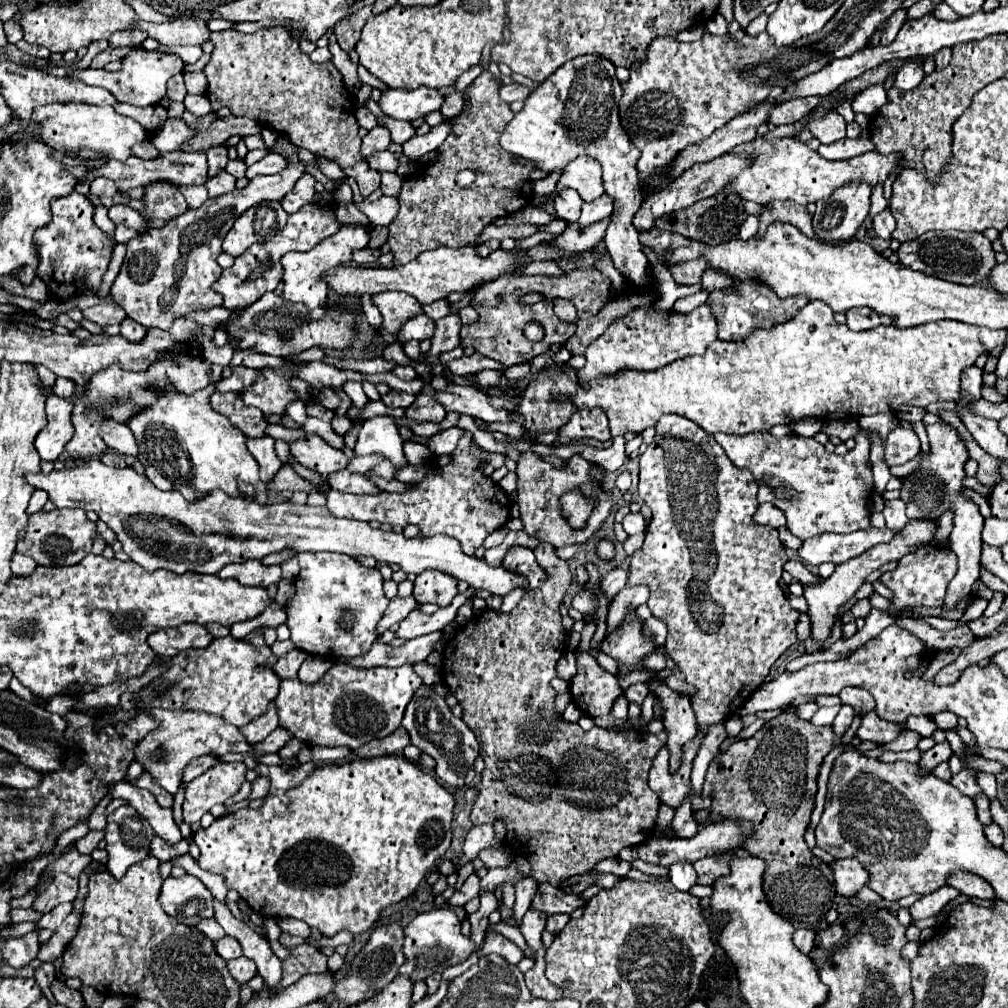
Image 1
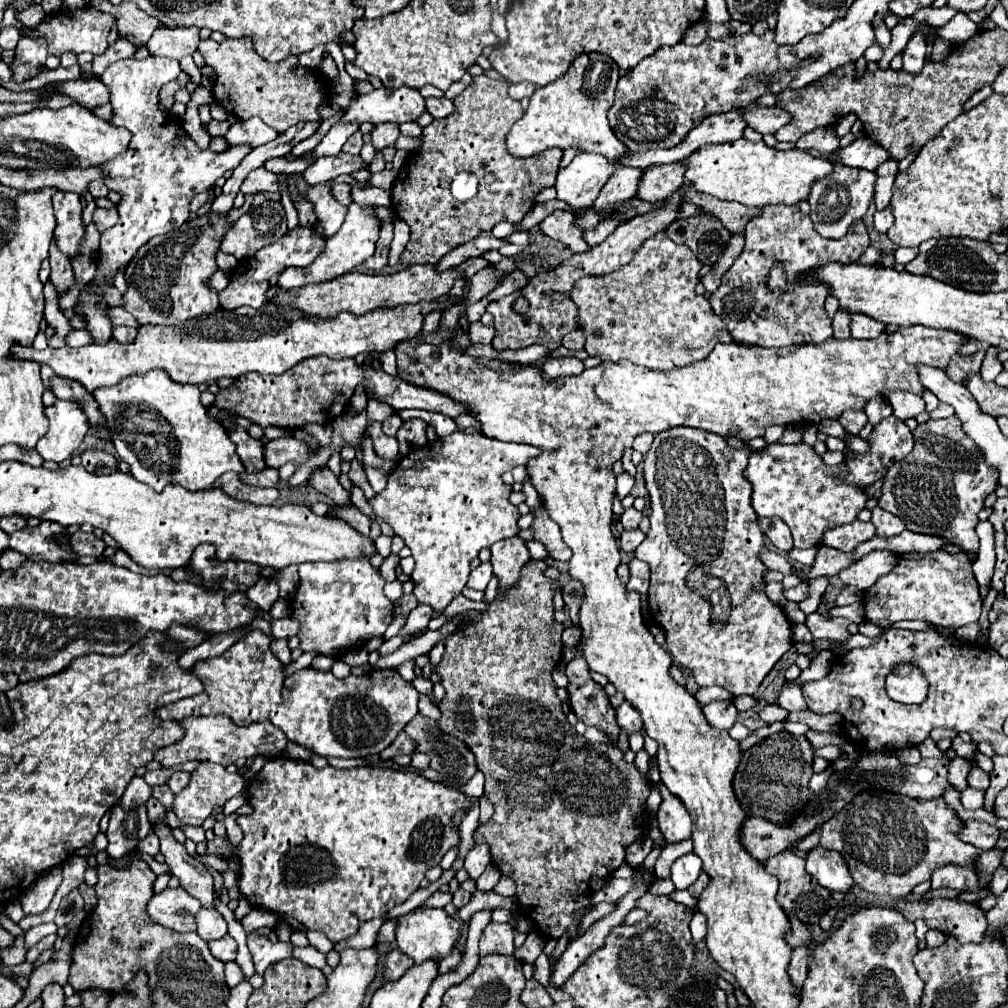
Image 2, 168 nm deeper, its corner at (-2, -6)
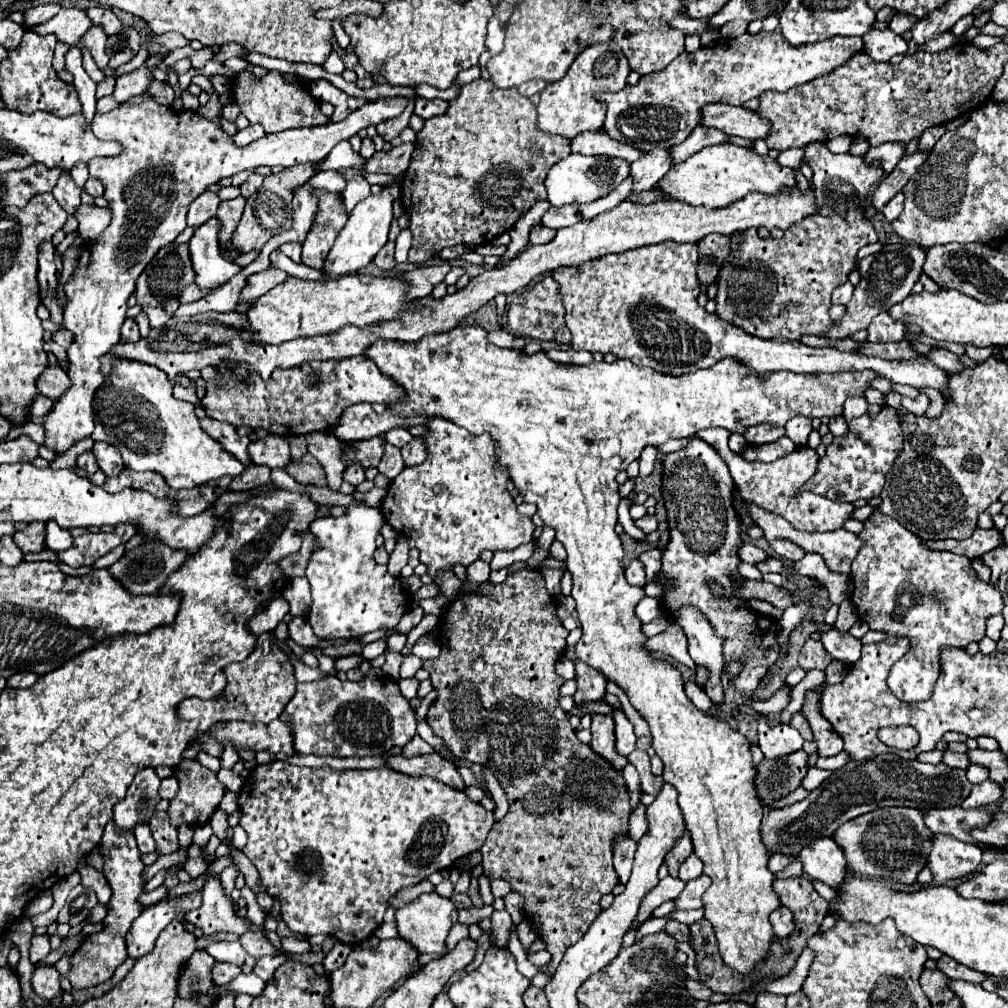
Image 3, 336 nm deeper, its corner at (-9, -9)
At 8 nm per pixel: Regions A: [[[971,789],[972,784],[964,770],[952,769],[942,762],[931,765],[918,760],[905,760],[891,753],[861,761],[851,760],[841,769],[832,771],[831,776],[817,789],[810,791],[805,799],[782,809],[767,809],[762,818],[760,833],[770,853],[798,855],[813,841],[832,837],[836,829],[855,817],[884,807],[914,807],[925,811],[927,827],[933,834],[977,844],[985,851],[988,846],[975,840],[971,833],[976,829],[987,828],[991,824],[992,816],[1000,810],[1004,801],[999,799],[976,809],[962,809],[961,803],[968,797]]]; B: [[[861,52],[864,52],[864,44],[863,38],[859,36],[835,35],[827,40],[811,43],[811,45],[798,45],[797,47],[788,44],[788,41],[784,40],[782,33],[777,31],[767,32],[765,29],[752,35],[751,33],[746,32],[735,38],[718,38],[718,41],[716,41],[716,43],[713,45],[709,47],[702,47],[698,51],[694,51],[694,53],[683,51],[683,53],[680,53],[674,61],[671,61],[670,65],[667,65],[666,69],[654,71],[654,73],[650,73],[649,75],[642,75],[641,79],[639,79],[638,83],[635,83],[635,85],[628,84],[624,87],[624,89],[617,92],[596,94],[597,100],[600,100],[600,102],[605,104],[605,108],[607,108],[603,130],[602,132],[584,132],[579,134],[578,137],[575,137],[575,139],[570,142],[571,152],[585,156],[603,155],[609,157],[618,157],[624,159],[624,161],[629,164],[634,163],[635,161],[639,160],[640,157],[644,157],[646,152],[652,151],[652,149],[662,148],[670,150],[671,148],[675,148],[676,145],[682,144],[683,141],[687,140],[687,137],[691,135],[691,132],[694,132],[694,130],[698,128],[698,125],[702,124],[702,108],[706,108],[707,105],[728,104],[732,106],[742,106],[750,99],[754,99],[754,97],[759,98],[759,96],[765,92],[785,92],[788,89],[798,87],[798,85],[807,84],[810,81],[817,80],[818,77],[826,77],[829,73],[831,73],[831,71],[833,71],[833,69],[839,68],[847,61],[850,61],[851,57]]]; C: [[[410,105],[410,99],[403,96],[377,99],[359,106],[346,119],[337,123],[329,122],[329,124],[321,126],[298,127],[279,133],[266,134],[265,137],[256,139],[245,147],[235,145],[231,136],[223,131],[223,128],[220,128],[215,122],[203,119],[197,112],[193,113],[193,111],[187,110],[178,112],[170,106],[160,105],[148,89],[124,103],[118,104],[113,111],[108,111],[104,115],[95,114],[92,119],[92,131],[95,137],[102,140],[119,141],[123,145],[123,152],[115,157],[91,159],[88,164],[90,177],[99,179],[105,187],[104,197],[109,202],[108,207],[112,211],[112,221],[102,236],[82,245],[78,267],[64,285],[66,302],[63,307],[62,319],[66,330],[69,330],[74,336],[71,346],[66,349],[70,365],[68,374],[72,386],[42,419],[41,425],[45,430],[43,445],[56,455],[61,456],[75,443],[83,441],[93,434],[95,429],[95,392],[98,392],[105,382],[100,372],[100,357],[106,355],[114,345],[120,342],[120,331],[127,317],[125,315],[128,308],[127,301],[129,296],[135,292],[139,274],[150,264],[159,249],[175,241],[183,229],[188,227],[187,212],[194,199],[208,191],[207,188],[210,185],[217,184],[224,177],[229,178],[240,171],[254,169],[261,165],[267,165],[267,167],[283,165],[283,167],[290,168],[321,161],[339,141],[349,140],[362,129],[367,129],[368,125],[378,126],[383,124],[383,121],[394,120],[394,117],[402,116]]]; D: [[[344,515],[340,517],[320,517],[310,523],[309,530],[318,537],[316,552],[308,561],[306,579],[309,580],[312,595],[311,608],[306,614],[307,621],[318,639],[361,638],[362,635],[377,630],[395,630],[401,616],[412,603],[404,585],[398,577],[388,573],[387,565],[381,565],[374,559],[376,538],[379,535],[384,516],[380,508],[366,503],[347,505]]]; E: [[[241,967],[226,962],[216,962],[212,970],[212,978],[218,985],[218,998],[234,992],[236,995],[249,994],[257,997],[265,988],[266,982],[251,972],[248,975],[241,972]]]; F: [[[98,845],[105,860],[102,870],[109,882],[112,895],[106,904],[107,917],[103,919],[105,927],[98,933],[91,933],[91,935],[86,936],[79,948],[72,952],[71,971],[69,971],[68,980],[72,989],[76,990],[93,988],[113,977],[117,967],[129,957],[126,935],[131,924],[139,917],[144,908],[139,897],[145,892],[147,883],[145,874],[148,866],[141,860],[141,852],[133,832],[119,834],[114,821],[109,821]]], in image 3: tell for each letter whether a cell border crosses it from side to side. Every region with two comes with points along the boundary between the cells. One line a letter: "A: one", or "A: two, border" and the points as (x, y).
A: two, border (959, 806), (930, 807), (925, 811)
B: two, border (602, 131), (604, 130), (611, 137), (632, 144), (645, 152)
C: one
D: one
E: two, border (242, 972), (228, 984), (218, 986)
F: one

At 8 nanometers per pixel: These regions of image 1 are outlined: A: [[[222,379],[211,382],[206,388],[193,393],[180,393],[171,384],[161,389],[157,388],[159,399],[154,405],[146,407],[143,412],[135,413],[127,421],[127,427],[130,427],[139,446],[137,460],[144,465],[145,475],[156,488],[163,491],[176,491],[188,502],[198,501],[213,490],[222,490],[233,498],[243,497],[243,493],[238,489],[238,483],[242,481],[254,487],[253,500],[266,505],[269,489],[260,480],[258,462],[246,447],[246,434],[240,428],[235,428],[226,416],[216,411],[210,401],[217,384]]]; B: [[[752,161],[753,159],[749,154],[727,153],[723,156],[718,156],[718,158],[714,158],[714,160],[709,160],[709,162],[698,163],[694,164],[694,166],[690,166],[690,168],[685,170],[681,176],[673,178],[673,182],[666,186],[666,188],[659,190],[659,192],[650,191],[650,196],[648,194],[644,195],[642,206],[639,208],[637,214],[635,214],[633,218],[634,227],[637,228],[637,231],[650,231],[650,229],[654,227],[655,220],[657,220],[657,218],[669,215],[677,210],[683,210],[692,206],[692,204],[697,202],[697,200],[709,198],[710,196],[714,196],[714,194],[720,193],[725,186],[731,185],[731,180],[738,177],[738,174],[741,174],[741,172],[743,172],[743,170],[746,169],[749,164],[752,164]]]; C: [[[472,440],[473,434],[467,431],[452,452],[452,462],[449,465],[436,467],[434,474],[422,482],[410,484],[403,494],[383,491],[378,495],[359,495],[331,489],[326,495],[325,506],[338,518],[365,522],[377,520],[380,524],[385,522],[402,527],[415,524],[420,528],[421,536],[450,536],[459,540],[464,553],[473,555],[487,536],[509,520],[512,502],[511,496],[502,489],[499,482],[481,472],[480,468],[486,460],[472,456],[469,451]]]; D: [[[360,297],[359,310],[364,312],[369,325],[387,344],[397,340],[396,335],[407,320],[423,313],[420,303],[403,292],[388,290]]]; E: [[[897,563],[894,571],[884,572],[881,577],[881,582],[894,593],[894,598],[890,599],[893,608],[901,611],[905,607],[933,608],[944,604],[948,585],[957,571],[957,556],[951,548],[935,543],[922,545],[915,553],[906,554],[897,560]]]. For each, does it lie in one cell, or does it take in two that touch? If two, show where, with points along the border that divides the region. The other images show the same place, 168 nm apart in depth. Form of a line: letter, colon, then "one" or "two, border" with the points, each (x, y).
A: one
B: one
C: one
D: two, border (372, 296), (370, 298), (371, 301), (383, 319), (378, 330), (379, 332)
E: one

